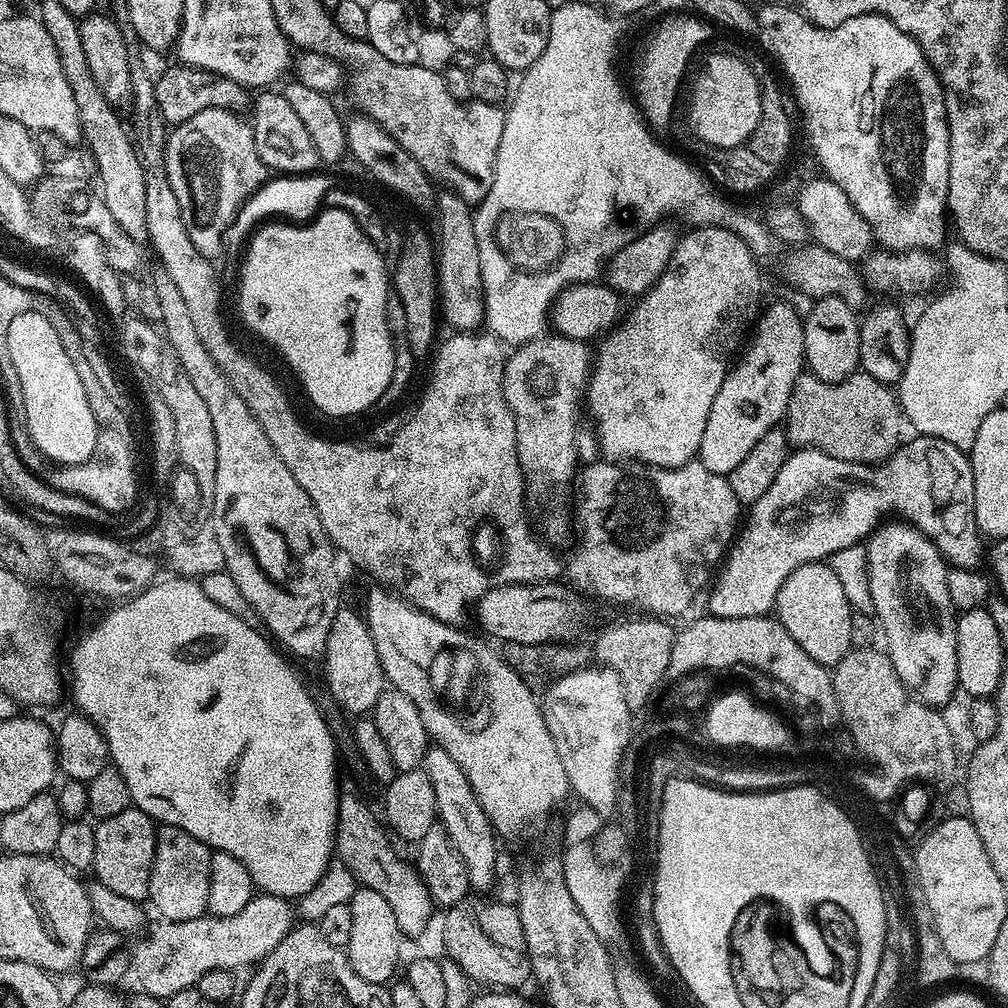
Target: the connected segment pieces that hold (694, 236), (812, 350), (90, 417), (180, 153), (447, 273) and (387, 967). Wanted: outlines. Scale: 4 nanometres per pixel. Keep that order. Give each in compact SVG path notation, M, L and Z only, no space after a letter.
M696 226L688 231L692 232L677 239L672 261L658 282L633 303L629 316L627 313L615 328L603 333L601 344L594 348L586 404L588 400L596 419L601 453L616 462L639 460L659 468L677 468L697 459L714 394L724 380L720 363L737 351L740 335L749 331L761 307L759 263L746 242L725 228Z
M837 296L819 297L803 326L804 363L822 382L842 382L860 368L860 318L857 311Z
M33 312L21 314L8 328L7 345L10 346L10 362L14 362L14 370L18 370L18 382L22 382L22 398L24 399L25 422L29 438L33 446L55 464L86 463L94 454L95 439L98 438L94 413L86 402L81 379L74 370L73 363L62 347L54 328L40 314Z
M225 108L202 110L167 133L164 169L178 198L178 210L198 254L213 256L220 234L238 204L244 204L269 179L270 169L258 158L252 125L241 113Z
M444 190L437 195L434 201L434 209L436 208L436 228L440 231L440 240L438 236L438 243L436 244L436 286L438 289L438 312L446 323L452 327L456 332L470 332L479 329L484 324L484 291L482 290L482 268L478 262L478 238L474 235L474 222L472 221L474 212L469 204L462 199L462 197L454 191Z
M363 886L357 887L348 905L351 933L346 951L350 966L354 974L358 974L358 978L366 978L366 982L387 985L396 972L396 963L400 960L400 940L402 941L400 927L394 919L394 910L390 910L386 898L382 898L378 890L370 890Z

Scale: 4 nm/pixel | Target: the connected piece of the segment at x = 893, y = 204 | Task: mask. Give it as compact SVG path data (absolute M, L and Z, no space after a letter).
M768 2L755 9L754 24L768 35L792 83L792 92L812 143L811 151L823 175L846 190L858 214L871 226L875 243L893 253L909 252L911 248L939 249L939 244L945 243L950 138L944 87L922 46L890 22L890 18L877 12L855 16L842 22L842 26L820 28L795 7Z

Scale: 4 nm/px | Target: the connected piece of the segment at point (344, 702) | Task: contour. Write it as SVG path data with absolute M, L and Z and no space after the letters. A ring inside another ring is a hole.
M342 606L334 614L334 622L330 626L330 638L326 638L326 650L322 657L324 664L324 676L328 679L328 692L336 699L340 708L348 712L360 712L356 714L368 714L373 711L380 695L386 691L386 681L382 662L378 662L378 650L374 650L374 638L370 638L368 624L359 611L356 612L348 606Z

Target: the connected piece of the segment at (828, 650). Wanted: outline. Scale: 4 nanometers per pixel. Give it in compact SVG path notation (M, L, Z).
M813 562L798 566L789 574L778 590L775 619L780 625L814 658L814 662L825 666L834 666L846 658L854 645L850 638L853 605L848 605L848 592L840 581L840 576L828 562Z

